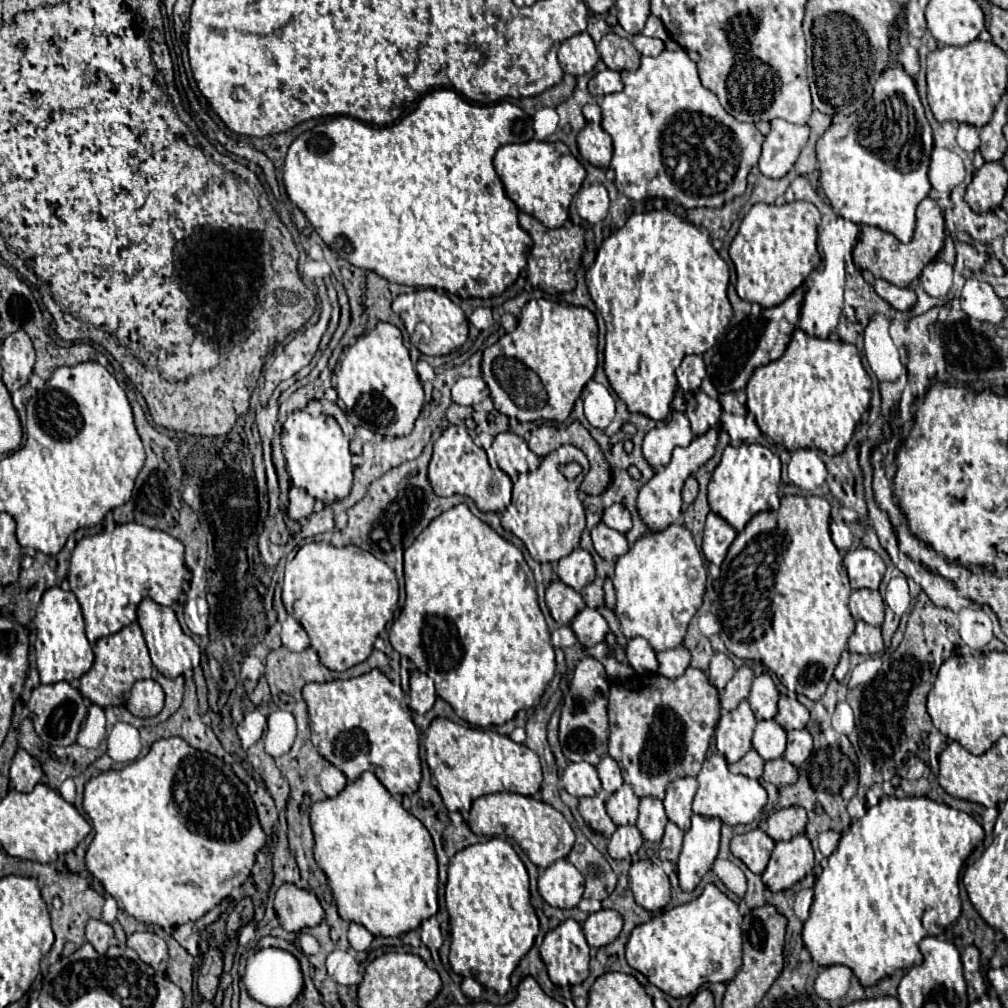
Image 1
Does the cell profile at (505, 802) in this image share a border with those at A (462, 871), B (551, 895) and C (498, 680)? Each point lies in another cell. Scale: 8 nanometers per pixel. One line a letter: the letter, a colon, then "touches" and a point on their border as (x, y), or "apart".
A: touches (505, 838)
B: touches (552, 863)
C: apart

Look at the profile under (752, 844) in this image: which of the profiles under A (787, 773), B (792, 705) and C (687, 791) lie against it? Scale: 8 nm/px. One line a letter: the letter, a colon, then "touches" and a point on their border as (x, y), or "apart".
A: apart
B: apart
C: apart

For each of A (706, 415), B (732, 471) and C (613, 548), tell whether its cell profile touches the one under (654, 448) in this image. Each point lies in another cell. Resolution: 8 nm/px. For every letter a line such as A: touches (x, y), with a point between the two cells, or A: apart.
A: touches (689, 423)
B: apart
C: apart

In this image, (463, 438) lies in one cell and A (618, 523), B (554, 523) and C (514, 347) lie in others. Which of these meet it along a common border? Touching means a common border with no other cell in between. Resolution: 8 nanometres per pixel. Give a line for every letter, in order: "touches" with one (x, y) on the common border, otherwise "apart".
A: apart
B: touches (510, 499)
C: apart

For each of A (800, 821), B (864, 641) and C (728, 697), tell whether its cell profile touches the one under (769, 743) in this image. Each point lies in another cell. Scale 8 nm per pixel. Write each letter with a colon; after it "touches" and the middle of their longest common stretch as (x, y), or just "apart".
A: apart
B: apart
C: apart

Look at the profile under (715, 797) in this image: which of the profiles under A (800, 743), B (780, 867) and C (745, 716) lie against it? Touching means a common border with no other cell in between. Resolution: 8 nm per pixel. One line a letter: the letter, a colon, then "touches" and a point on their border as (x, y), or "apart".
A: apart
B: apart
C: touches (723, 757)

